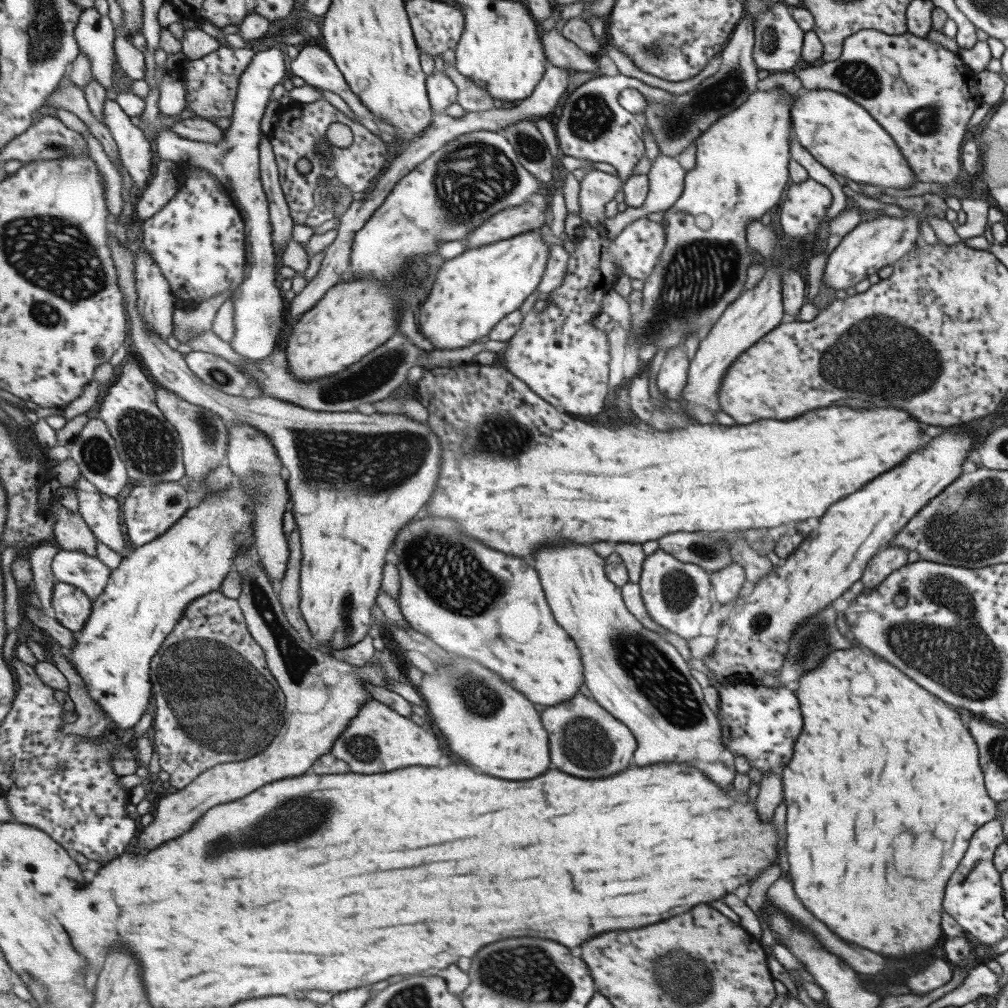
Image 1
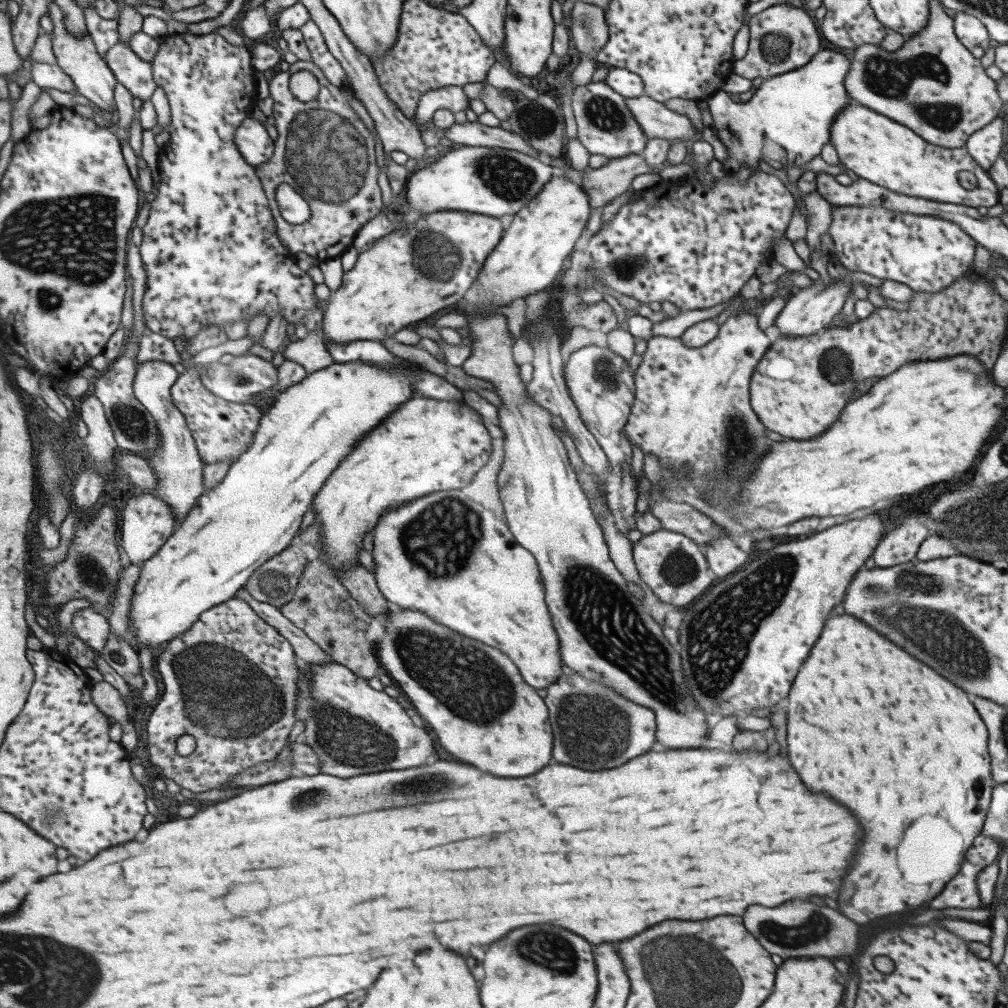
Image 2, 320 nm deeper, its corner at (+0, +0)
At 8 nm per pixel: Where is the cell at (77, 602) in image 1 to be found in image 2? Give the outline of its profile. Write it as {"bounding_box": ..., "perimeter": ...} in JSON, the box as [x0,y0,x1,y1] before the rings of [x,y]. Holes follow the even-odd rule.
{"bounding_box":[72,608,111,653],"perimeter":[[[95,608],[79,609],[73,615],[72,626],[77,638],[83,641],[94,652],[100,653],[107,647],[111,628],[107,616]]]}

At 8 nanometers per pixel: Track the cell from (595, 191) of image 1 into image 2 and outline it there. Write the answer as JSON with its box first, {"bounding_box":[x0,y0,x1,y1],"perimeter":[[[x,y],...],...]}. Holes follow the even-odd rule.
{"bounding_box":[581,154,651,210],"perimeter":[[[631,154],[621,158],[609,159],[600,168],[585,170],[581,188],[587,196],[590,210],[601,209],[613,198],[630,190],[632,180],[641,174],[651,173],[643,156]]]}

